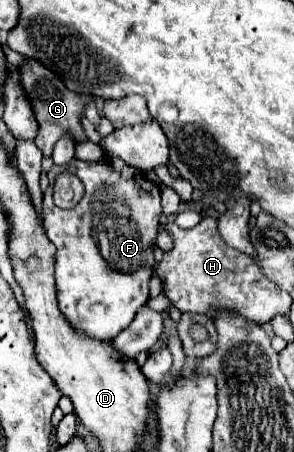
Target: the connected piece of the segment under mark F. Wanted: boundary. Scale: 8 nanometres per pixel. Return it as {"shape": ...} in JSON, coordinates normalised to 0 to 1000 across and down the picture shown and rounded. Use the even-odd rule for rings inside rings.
{"shape":[[[248,350],[221,367],[180,367],[167,381],[167,416],[146,429],[146,496],[167,531],[194,544],[187,562],[187,619],[194,619],[194,664],[201,686],[235,704],[248,726],[289,735],[330,752],[378,752],[452,708],[459,690],[507,659],[507,615],[520,606],[520,553],[527,522],[541,513],[548,438],[541,412],[500,398],[480,376],[452,376],[405,350],[371,350],[350,358],[282,358]],[[201,376],[235,376],[276,394],[289,407],[289,434],[241,460],[187,460],[180,451],[180,403]]]}

